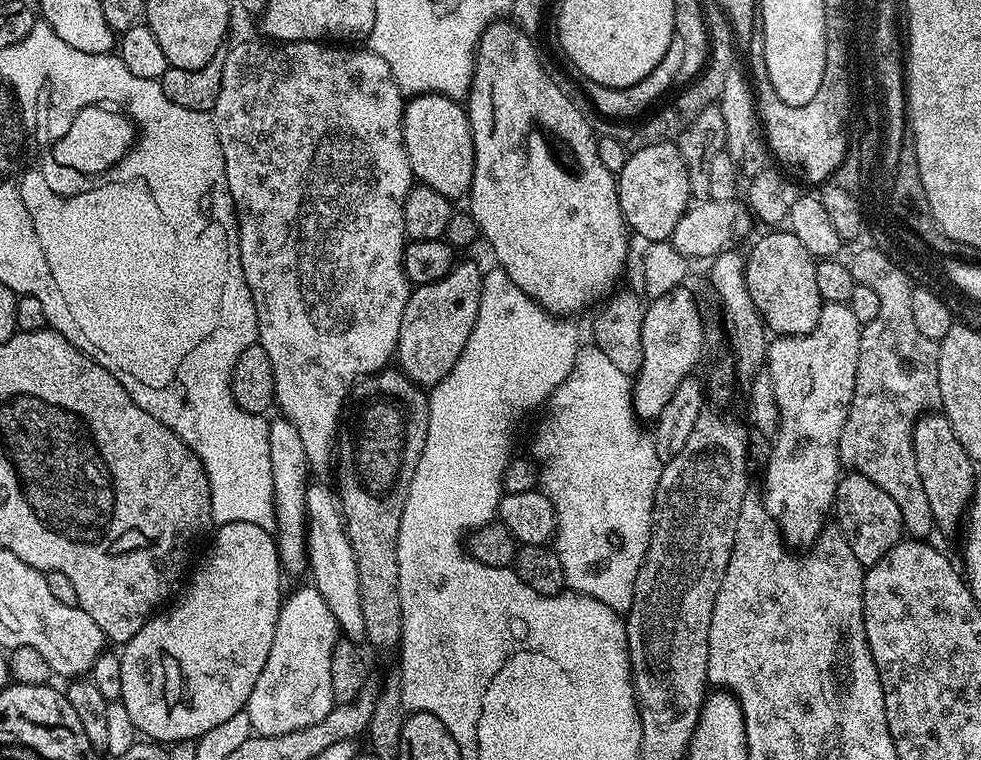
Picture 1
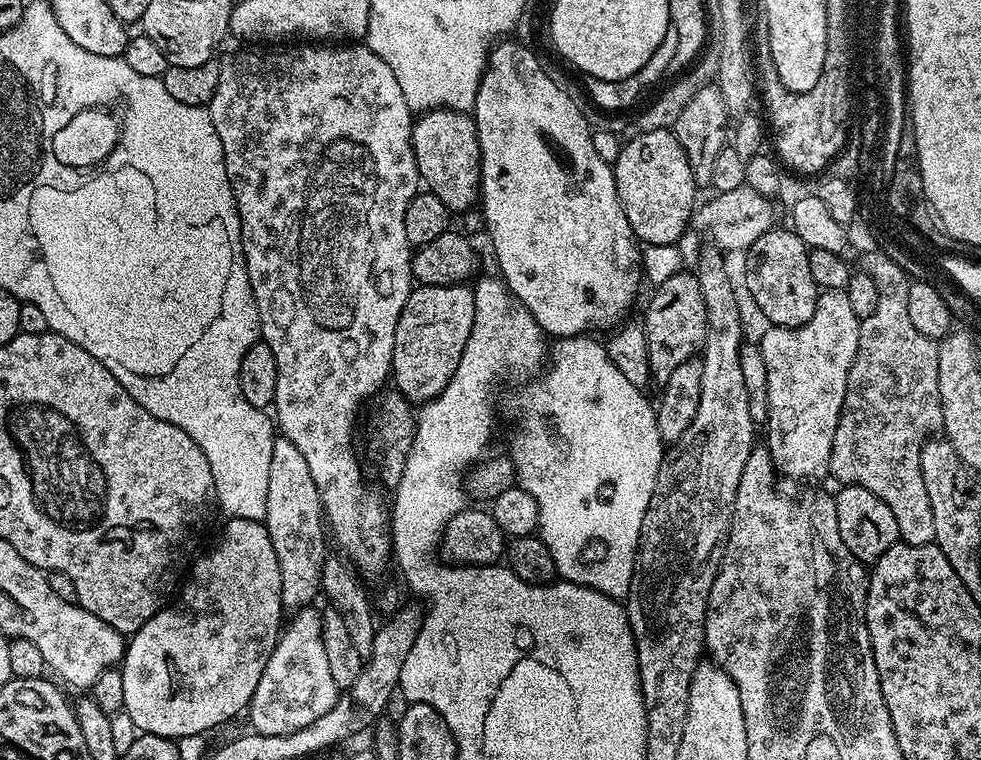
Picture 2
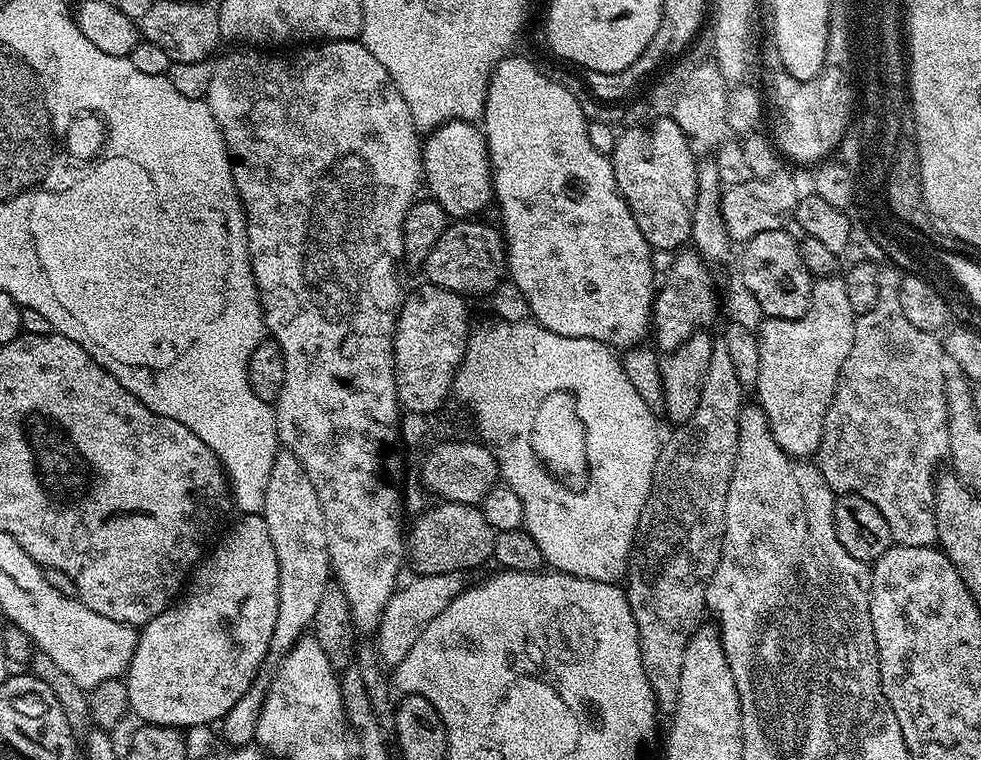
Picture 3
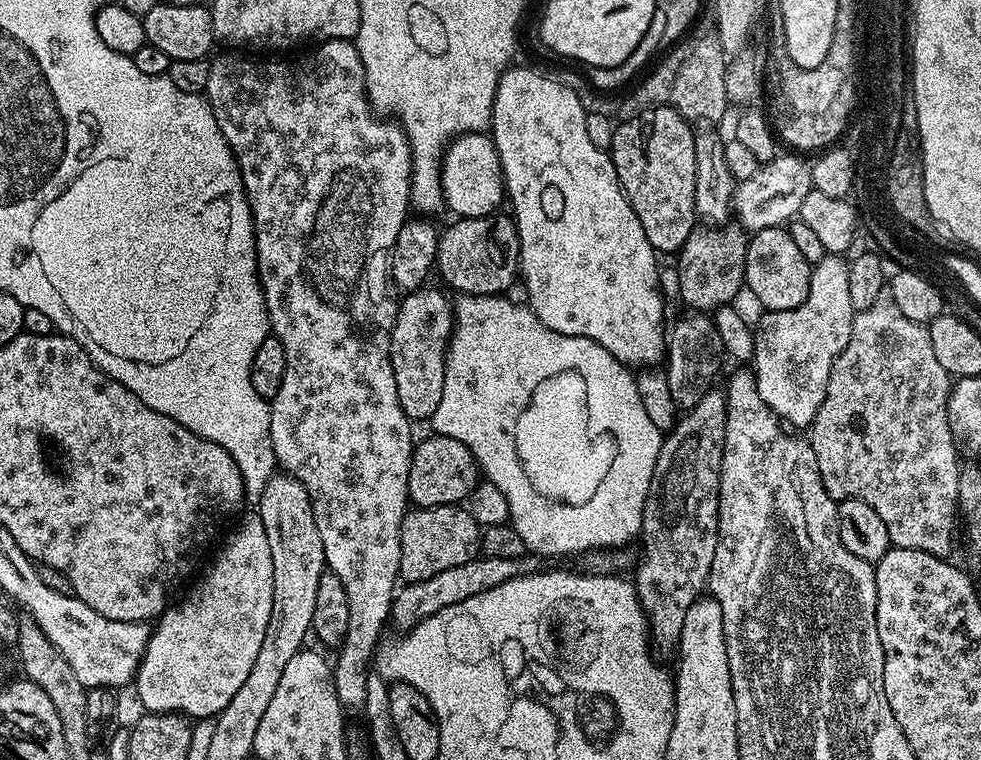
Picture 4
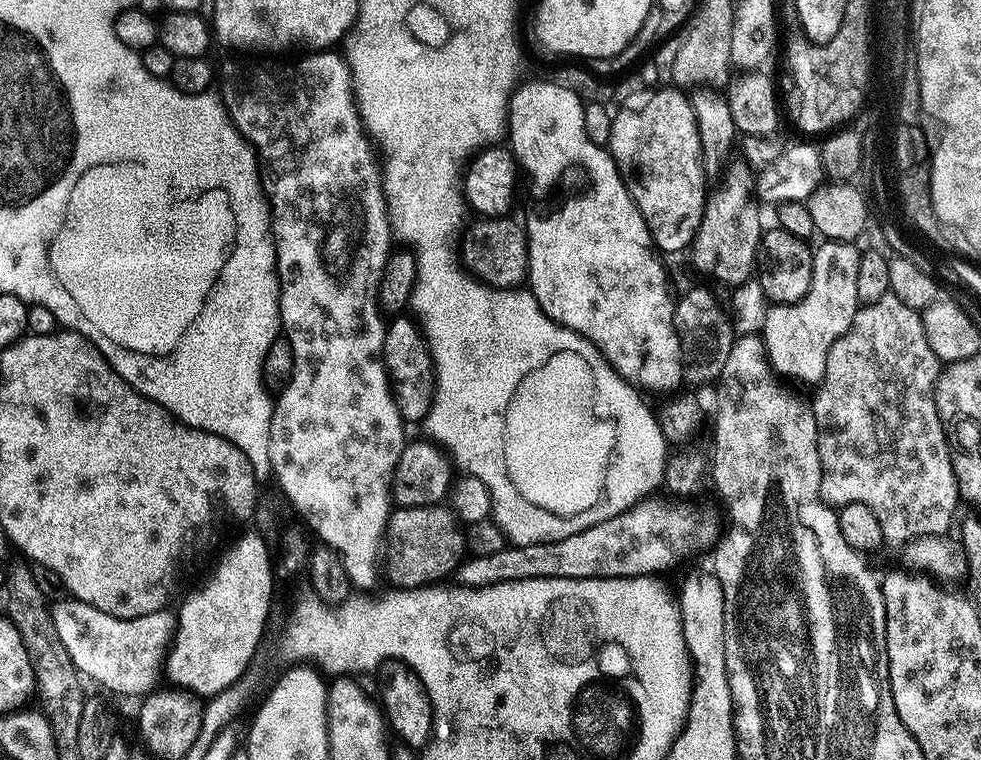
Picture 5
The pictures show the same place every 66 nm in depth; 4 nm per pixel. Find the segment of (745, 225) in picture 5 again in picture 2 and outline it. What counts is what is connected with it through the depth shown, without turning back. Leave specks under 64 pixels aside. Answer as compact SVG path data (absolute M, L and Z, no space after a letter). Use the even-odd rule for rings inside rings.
M681 270L674 278L666 278L661 284L655 285L652 297L648 300L648 309L644 312L642 323L646 334L646 350L650 358L652 379L657 385L663 386L682 362L693 359L703 349L704 339L708 333L706 326L706 302L702 300L702 286L698 286L695 275L691 271Z

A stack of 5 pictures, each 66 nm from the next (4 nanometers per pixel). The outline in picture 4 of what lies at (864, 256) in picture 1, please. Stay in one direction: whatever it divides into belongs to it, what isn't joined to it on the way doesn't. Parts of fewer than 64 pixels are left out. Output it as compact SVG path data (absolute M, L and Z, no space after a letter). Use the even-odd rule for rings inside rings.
M885 294L870 306L870 310L862 310L852 317L850 342L846 342L846 350L838 354L834 366L830 370L830 382L826 382L826 398L822 398L822 406L818 410L815 420L810 425L810 443L814 450L814 458L818 458L818 470L826 490L833 500L861 500L866 506L878 513L878 518L886 522L886 534L890 534L890 542L894 548L906 550L922 550L926 554L934 554L945 558L951 557L952 552L952 519L958 516L958 478L962 467L962 460L956 457L957 443L948 422L948 394L950 391L950 377L946 370L942 370L938 357L934 354L934 346L930 342L930 334L925 325L914 322L898 310L898 302Z

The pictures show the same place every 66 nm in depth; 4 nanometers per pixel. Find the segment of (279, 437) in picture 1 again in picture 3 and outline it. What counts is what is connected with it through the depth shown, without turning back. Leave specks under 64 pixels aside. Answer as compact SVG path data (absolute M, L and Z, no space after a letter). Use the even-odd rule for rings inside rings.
M277 451L274 467L270 469L270 482L266 482L266 502L262 515L270 534L270 543L274 546L274 558L278 558L278 618L274 622L274 634L270 638L264 659L264 668L274 670L297 640L311 629L314 613L318 610L322 593L330 586L332 576L332 559L326 542L326 518L322 518L322 502L318 502L318 490L314 490L314 482L310 482L310 477L306 475L306 470L302 470L302 464L298 458L294 458L294 454Z

